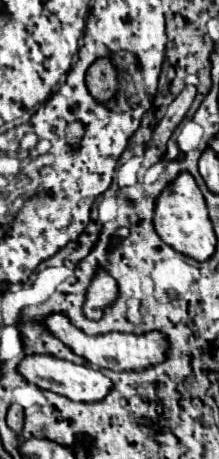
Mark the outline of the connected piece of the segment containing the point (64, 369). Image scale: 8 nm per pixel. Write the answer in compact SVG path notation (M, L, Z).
M34 354L34 356L26 356L20 366L18 372L30 382L40 386L42 390L50 390L54 394L66 396L74 402L100 402L104 400L104 396L108 396L108 392L112 390L112 380L108 380L100 370L88 368L88 366L78 366L66 360L60 360L56 356L50 354Z

